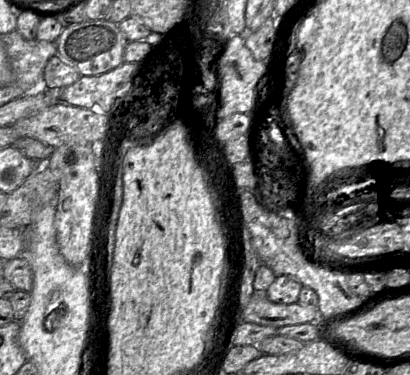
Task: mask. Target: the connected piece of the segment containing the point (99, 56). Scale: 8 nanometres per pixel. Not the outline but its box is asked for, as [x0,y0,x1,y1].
[56,20,128,76]

